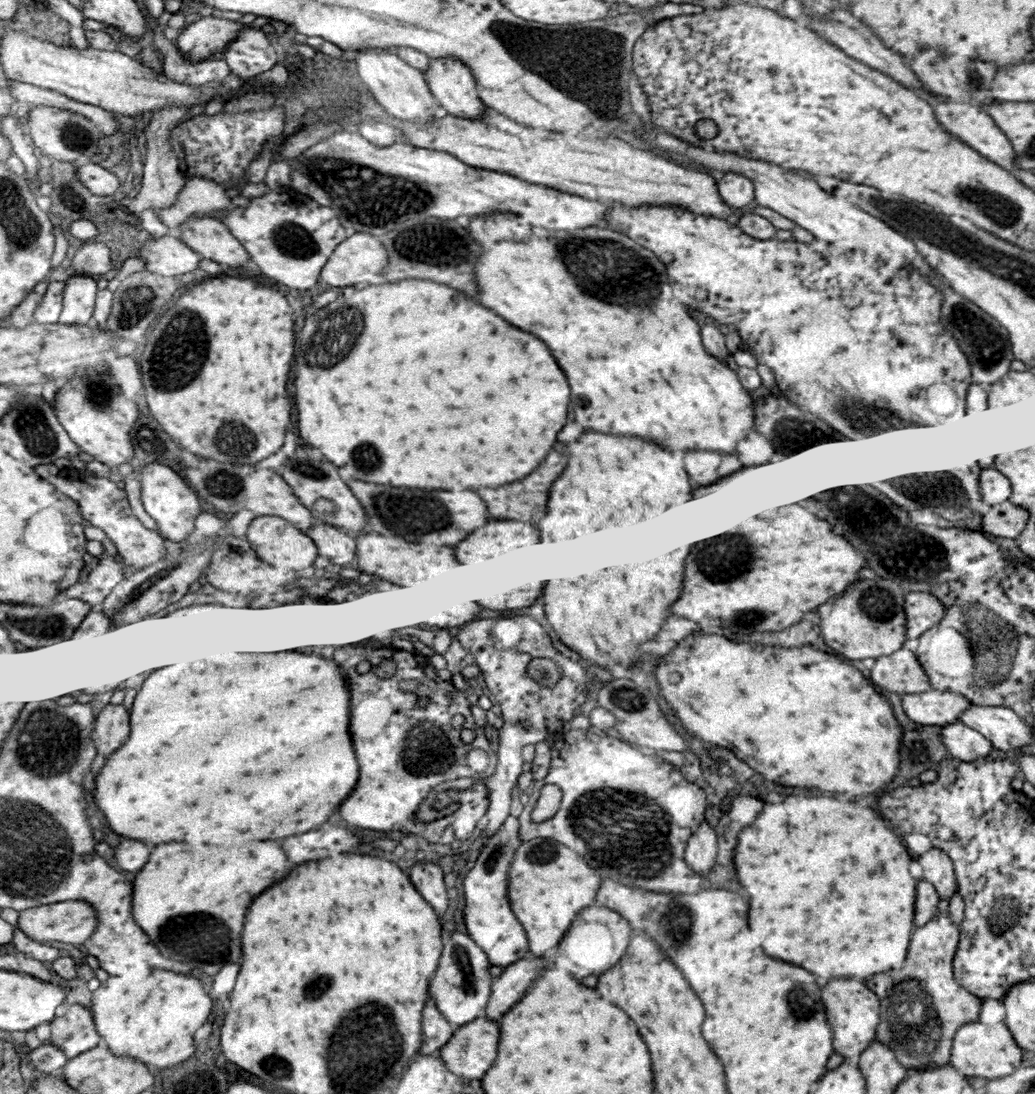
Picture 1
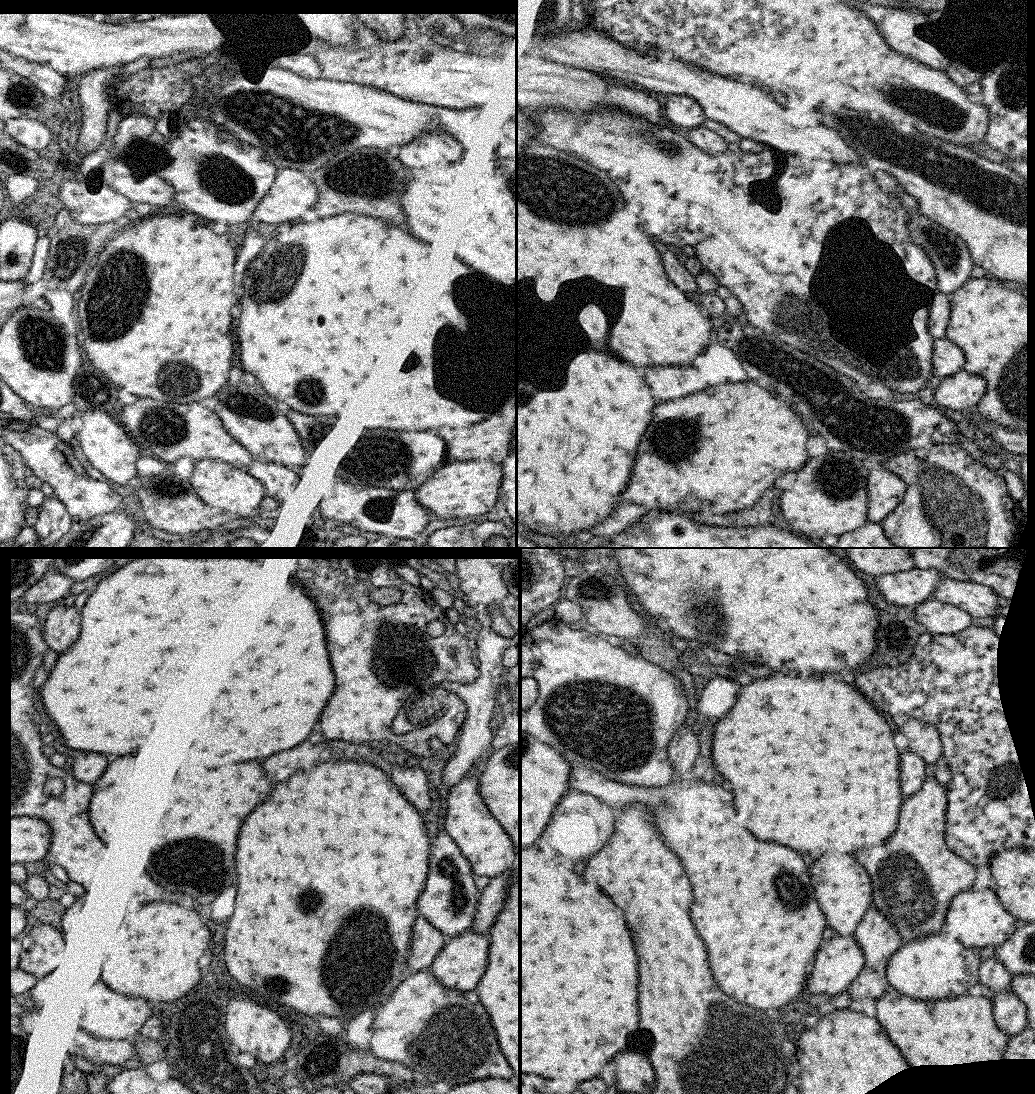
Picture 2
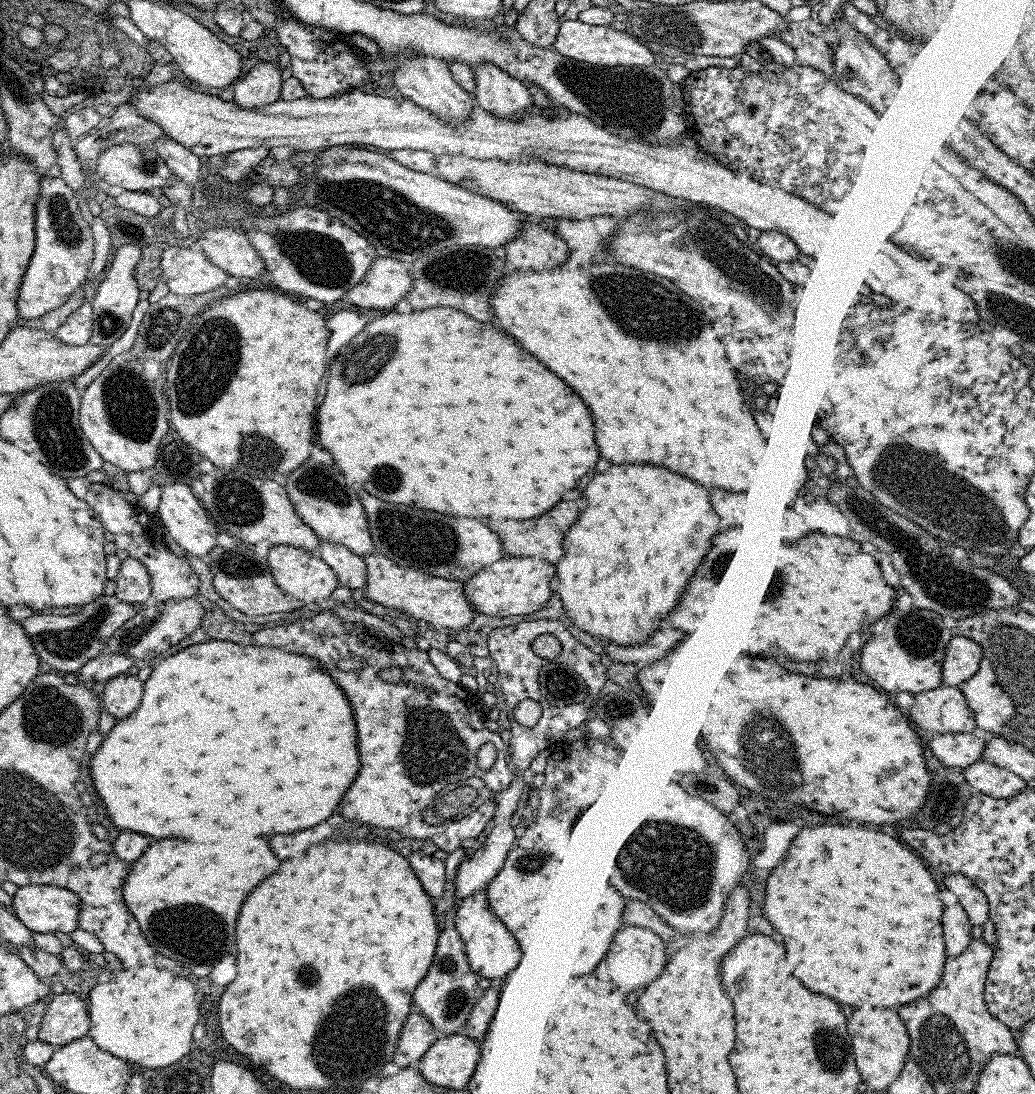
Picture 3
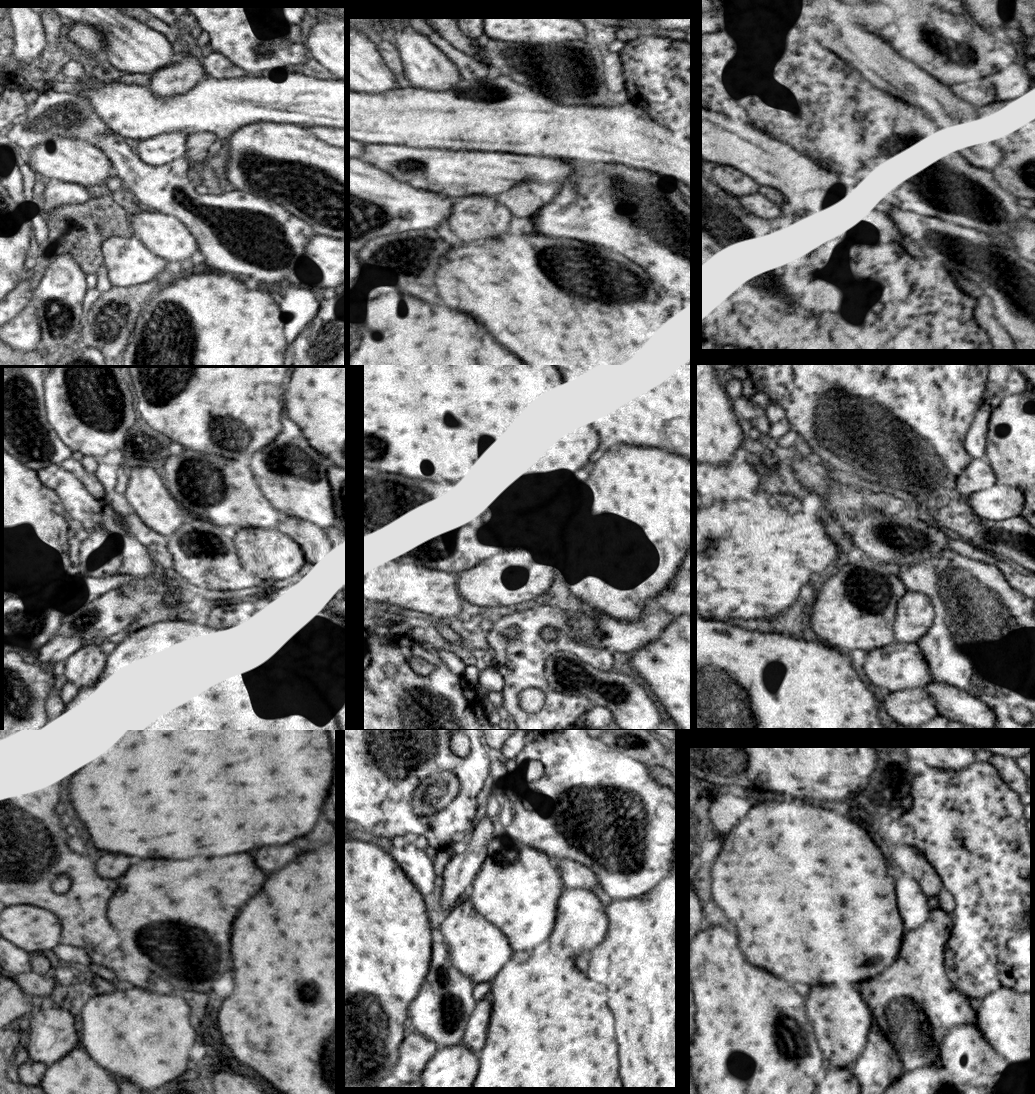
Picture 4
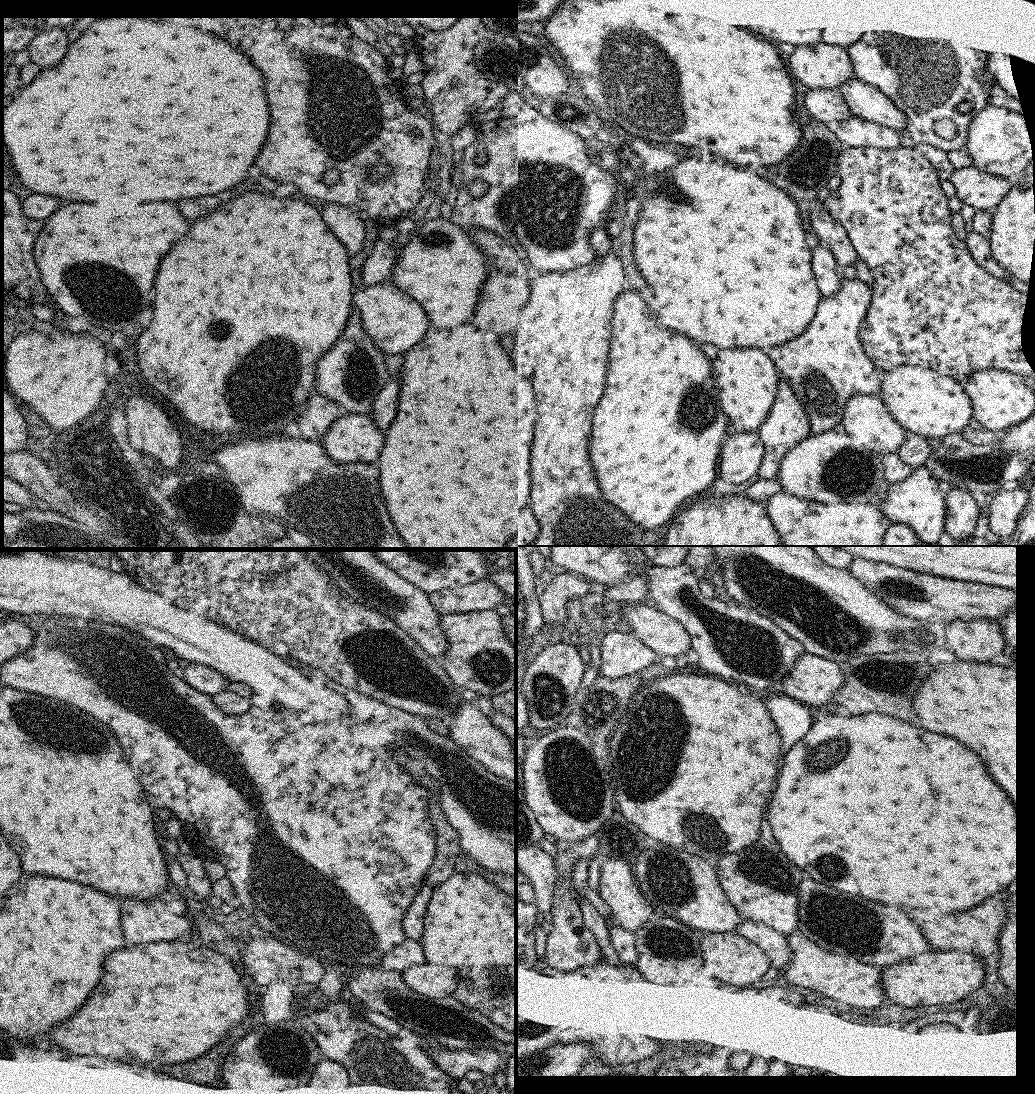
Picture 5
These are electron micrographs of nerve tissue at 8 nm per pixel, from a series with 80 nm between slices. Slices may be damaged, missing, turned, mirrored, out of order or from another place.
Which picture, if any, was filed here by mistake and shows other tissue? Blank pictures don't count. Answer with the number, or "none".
none

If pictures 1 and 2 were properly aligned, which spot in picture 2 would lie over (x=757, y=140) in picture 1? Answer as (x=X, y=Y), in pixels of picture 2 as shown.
(x=706, y=56)

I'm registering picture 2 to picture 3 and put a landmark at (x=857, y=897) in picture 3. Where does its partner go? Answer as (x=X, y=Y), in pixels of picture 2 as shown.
(x=801, y=742)

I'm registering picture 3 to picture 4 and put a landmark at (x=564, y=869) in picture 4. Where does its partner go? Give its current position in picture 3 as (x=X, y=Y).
(x=618, y=900)

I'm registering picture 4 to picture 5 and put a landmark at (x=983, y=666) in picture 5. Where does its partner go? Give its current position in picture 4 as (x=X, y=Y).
(x=489, y=233)

